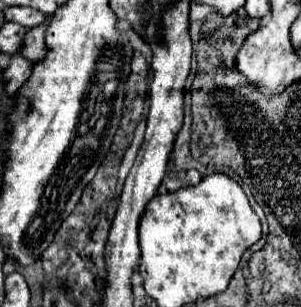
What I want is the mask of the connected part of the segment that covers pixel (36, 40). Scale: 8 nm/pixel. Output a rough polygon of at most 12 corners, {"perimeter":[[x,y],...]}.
{"perimeter":[[47,23],[27,31],[21,55],[39,63],[45,55]]}

